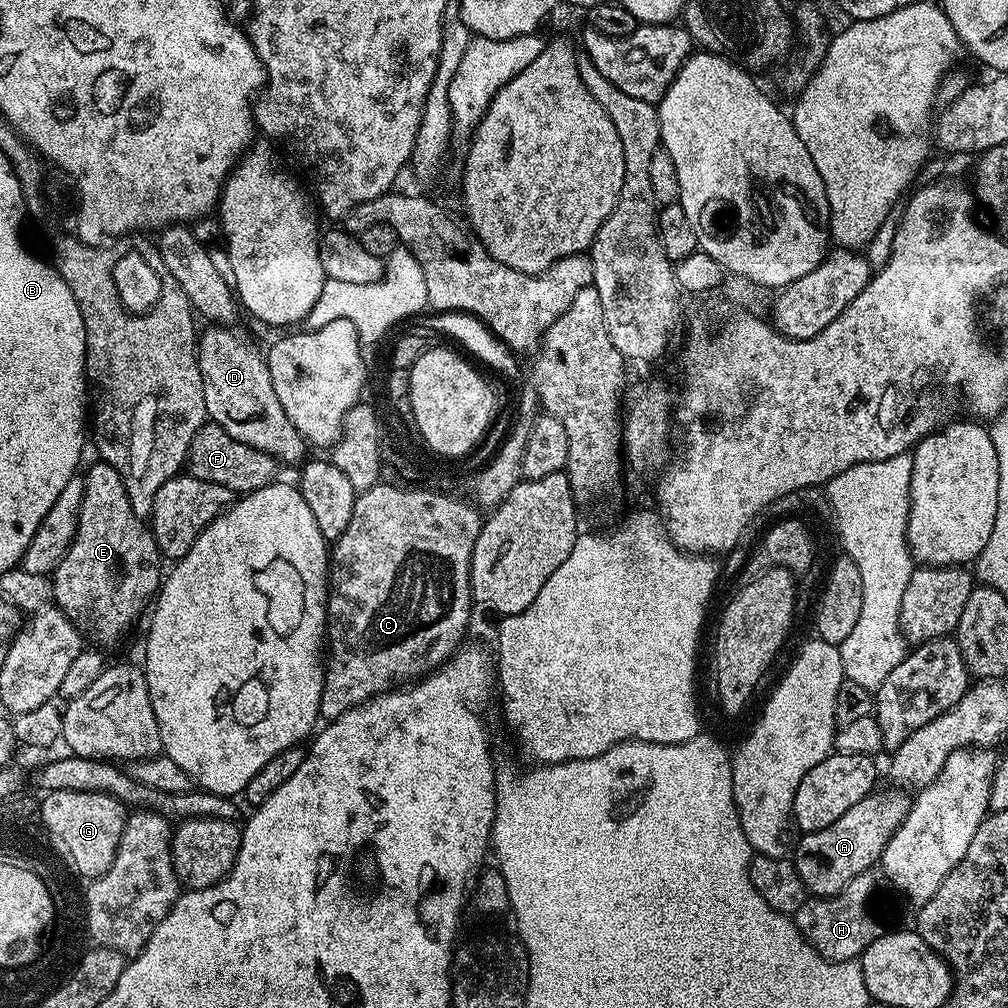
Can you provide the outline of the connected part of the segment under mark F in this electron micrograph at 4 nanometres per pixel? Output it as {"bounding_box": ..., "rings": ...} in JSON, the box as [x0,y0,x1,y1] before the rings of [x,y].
{"bounding_box":[186,422,278,494],"rings":[[[206,422],[198,434],[194,434],[194,442],[190,442],[186,472],[202,482],[214,482],[234,494],[243,494],[273,483],[277,479],[276,468],[278,462],[270,454],[254,450],[254,446],[246,446],[246,442],[238,442],[230,438],[222,426]]]}

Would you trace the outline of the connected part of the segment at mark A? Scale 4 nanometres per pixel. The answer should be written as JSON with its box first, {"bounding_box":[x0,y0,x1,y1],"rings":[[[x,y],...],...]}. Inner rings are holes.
{"bounding_box":[794,787,913,897],"rings":[[[889,787],[889,792],[874,790],[858,806],[850,806],[838,822],[830,822],[826,830],[803,833],[794,844],[794,863],[798,878],[802,878],[804,889],[813,897],[837,896],[854,878],[865,875],[871,864],[875,865],[886,850],[886,842],[902,826],[910,810],[913,797],[899,787]]]}

